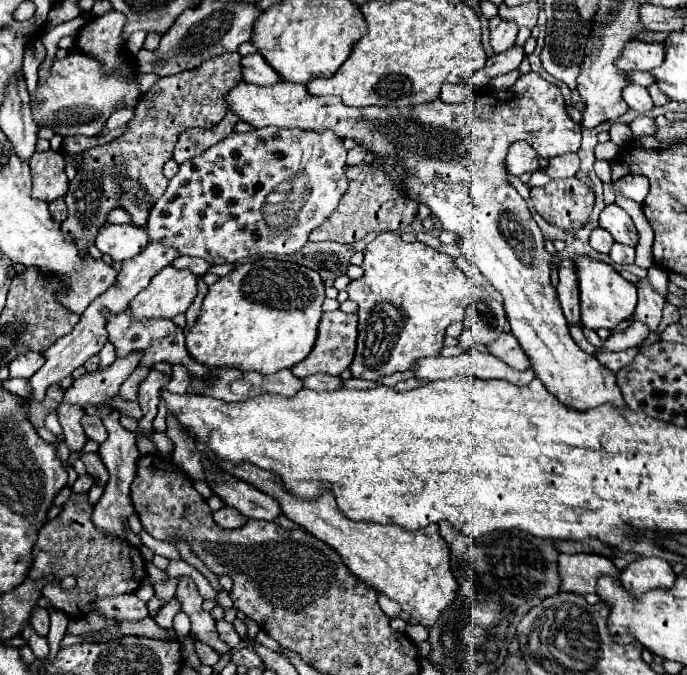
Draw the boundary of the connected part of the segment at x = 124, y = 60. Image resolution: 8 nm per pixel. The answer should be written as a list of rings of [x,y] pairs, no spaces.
[[[112,9],[104,13],[102,17],[94,17],[94,21],[88,21],[82,31],[76,37],[76,47],[90,55],[96,57],[100,63],[106,65],[106,69],[126,69],[128,65],[132,67],[134,63],[124,51],[124,41],[122,41],[122,27],[126,23],[124,13]]]

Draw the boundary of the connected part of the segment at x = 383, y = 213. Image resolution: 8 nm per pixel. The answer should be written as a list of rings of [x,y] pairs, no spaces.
[[[360,163],[360,165],[346,167],[346,175],[348,175],[348,191],[346,191],[346,195],[342,197],[342,201],[340,201],[340,205],[336,207],[336,211],[334,211],[320,227],[316,227],[316,229],[310,233],[310,241],[356,243],[356,241],[364,239],[368,233],[374,233],[376,237],[380,233],[400,231],[400,229],[408,227],[408,225],[412,223],[412,219],[416,217],[418,205],[412,203],[408,197],[402,195],[402,191],[398,189],[398,185],[394,185],[394,183],[390,181],[390,177],[386,175],[384,169],[380,169],[380,167],[376,167],[376,165]]]

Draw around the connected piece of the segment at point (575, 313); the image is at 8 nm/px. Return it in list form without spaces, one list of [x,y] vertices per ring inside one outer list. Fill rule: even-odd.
[[[562,261],[560,269],[560,283],[556,287],[558,291],[558,301],[562,305],[564,317],[568,319],[570,325],[580,325],[580,305],[578,305],[578,279],[574,273],[574,263],[572,261]]]

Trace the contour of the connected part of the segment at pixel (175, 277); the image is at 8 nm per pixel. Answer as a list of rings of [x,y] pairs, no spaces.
[[[164,267],[152,277],[146,291],[140,291],[130,301],[130,313],[138,321],[172,319],[186,313],[198,293],[198,277],[186,269]]]

